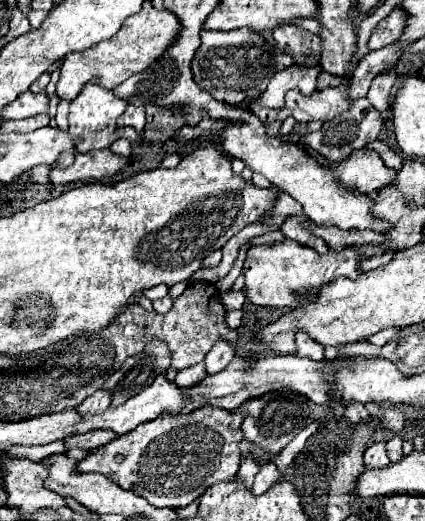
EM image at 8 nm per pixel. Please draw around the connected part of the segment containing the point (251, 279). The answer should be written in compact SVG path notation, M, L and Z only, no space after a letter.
M283 240L273 246L253 246L247 250L245 258L245 294L253 304L259 306L273 306L273 308L289 308L305 304L307 300L315 298L319 286L333 282L339 276L359 278L363 270L359 262L363 258L355 248L345 248L341 252L329 250L327 254L319 254L307 246L295 244L293 240Z

